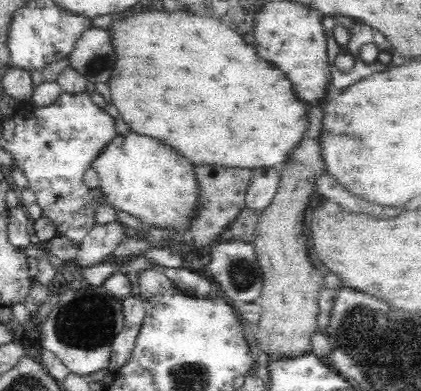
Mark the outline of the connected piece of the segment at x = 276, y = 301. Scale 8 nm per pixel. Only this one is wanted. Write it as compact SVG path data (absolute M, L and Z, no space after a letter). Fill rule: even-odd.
M317 112L311 120L309 136L293 152L293 162L279 169L278 190L273 202L259 214L256 236L252 243L264 280L261 294L254 301L263 309L255 340L268 365L277 360L293 360L311 354L311 338L318 331L318 298L324 288L324 276L310 263L302 224L309 200L317 192L315 177L325 172L319 158L319 140L315 140L319 130L321 112Z

